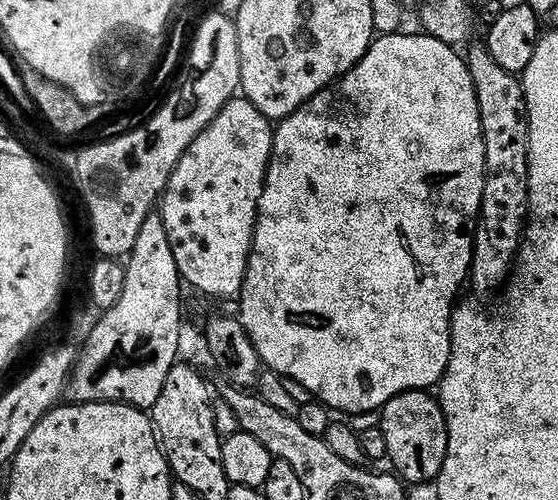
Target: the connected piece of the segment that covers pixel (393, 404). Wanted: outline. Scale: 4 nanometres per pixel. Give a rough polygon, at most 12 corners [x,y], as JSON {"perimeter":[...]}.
{"perimeter":[[404,393],[379,413],[392,468],[436,482],[449,453],[440,400]]}

